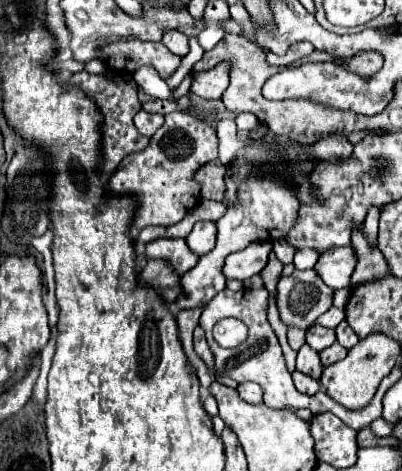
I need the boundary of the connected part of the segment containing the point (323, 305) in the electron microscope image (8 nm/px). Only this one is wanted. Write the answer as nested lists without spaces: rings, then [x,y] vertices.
[[[314,269],[308,271],[294,271],[290,277],[282,277],[278,281],[278,295],[276,295],[276,305],[280,319],[286,327],[298,327],[298,329],[308,329],[314,325],[314,321],[326,313],[332,307],[332,289],[324,285],[324,281],[318,277]]]

